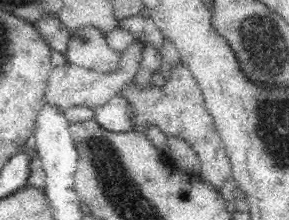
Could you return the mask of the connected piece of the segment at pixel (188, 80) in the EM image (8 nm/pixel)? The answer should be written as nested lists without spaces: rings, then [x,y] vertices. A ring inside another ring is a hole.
[[[180,59],[171,64],[168,77],[145,85],[138,85],[132,80],[121,88],[118,95],[128,103],[132,132],[146,136],[146,130],[155,126],[167,138],[180,138],[182,142],[186,142],[200,160],[198,177],[217,191],[227,180],[233,178],[230,157],[215,124],[210,119],[204,104],[204,95],[198,88],[198,81],[188,69],[188,65],[183,64]]]

